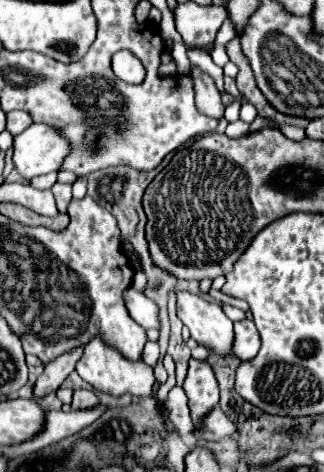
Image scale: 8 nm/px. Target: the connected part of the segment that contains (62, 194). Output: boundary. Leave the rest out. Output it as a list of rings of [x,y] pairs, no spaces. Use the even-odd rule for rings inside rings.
[[[54,184],[52,186],[52,192],[54,192],[54,198],[56,198],[56,204],[58,204],[58,210],[62,212],[62,214],[66,214],[68,212],[68,204],[70,204],[70,200],[72,200],[72,192],[70,192],[72,188],[68,186],[68,184]]]

